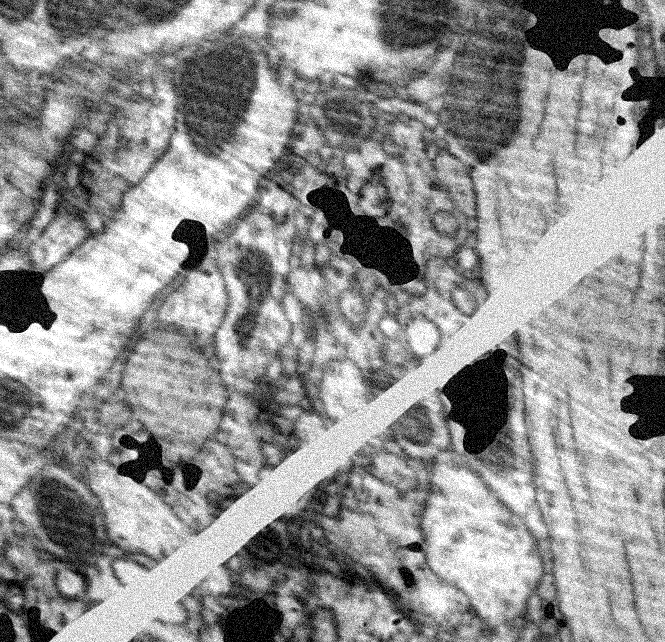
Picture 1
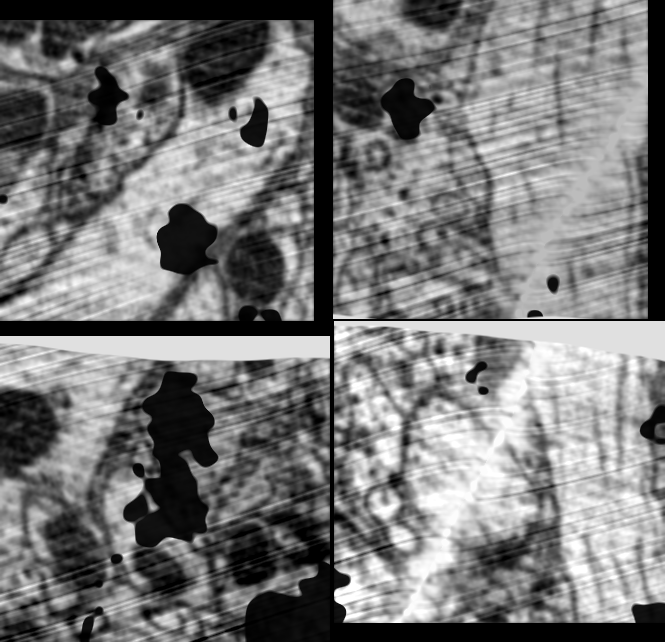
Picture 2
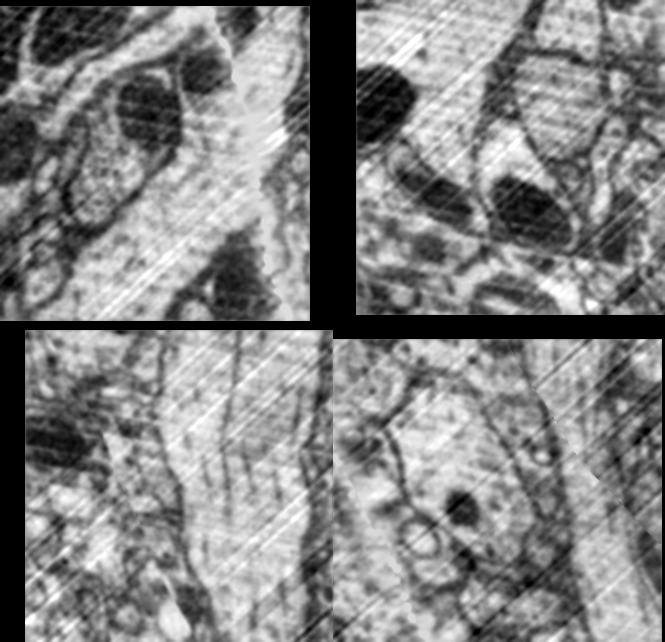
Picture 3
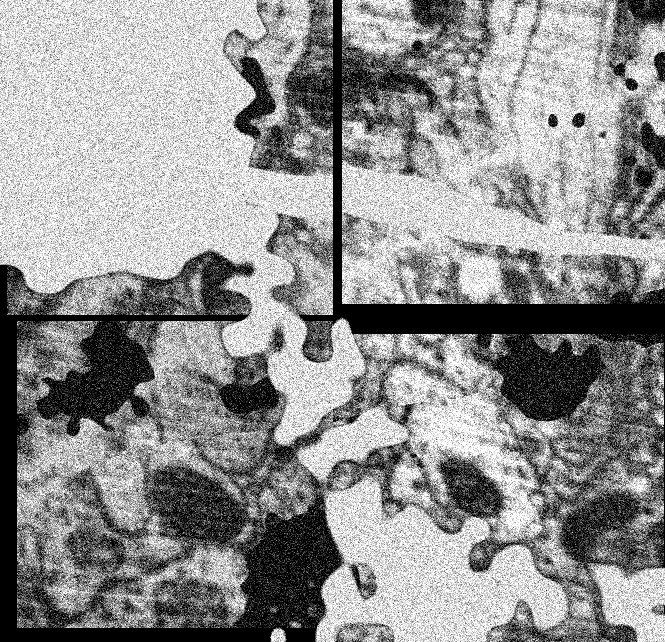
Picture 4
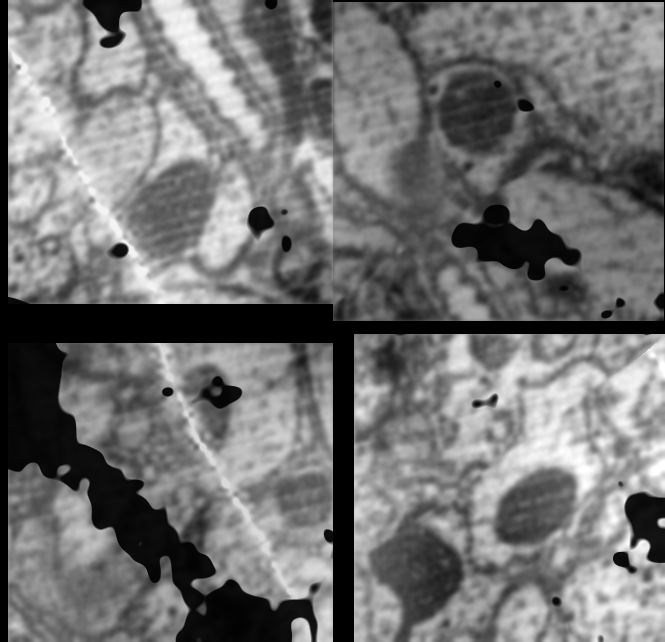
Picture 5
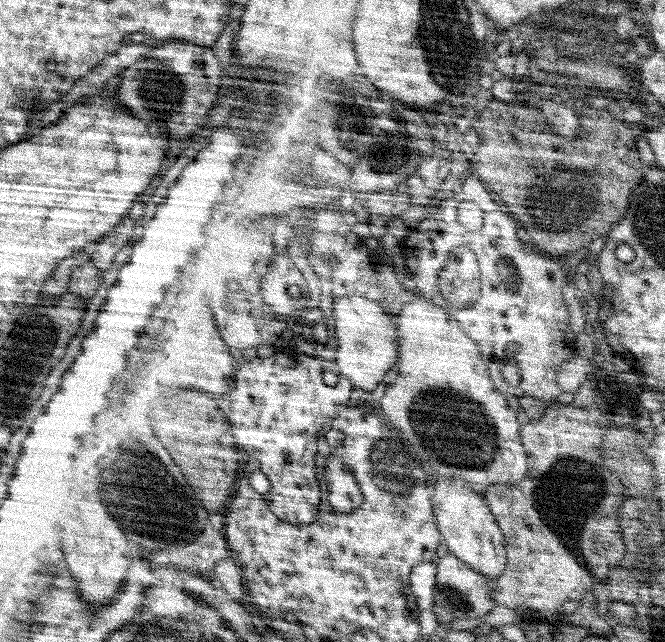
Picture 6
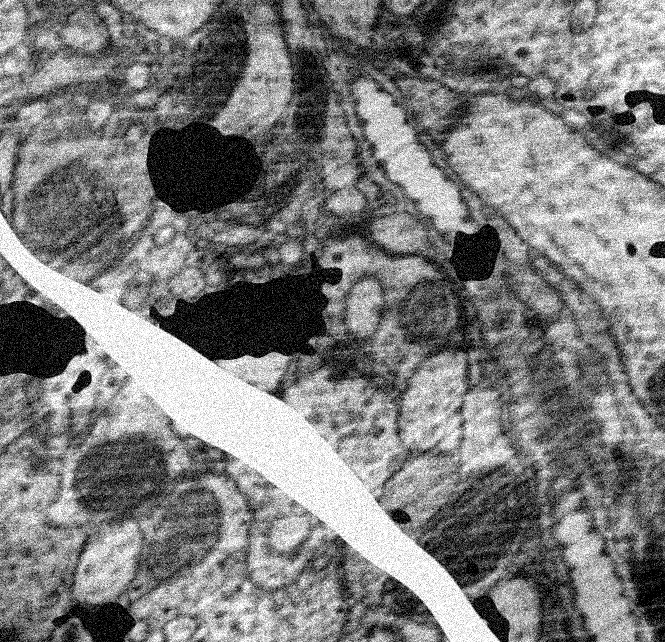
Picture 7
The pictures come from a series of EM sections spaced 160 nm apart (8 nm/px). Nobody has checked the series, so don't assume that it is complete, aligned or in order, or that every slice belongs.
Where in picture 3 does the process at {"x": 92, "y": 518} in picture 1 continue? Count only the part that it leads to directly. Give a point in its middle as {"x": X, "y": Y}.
{"x": 437, "y": 197}

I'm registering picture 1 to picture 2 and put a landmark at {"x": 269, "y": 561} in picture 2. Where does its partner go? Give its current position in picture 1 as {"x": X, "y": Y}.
{"x": 280, "y": 559}

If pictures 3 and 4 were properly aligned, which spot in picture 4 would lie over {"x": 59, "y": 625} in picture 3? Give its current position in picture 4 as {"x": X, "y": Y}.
{"x": 359, "y": 289}

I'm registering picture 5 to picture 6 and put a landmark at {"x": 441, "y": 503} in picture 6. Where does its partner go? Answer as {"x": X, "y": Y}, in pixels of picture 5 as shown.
{"x": 548, "y": 570}

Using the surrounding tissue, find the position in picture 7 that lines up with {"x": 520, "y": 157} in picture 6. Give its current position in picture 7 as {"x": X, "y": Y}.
{"x": 124, "y": 170}

